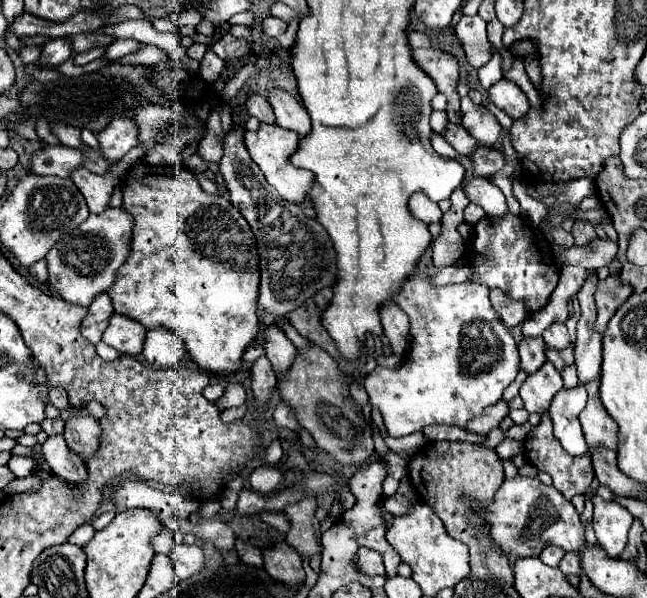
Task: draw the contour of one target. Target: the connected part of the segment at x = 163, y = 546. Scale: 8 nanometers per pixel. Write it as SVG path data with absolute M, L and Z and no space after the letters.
M157 533L153 539L151 539L151 547L155 549L155 553L165 553L169 555L171 553L171 547L173 547L173 535L171 533Z

